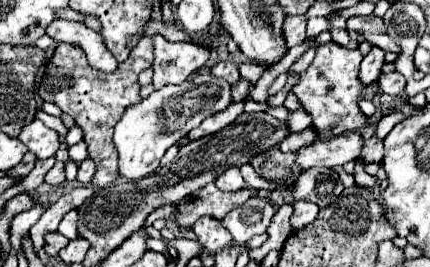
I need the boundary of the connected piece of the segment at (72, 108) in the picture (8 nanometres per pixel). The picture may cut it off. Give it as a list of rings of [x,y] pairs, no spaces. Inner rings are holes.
[[[142,37],[140,43],[130,51],[128,59],[116,67],[112,73],[98,71],[88,65],[86,55],[80,47],[60,43],[50,59],[38,93],[44,101],[56,103],[64,113],[72,115],[76,125],[84,131],[84,141],[88,145],[90,159],[96,161],[96,175],[92,179],[94,187],[104,187],[118,179],[118,155],[112,145],[112,131],[114,125],[124,115],[126,107],[142,101],[140,97],[140,83],[138,75],[150,67],[154,61],[154,45],[150,37]]]

